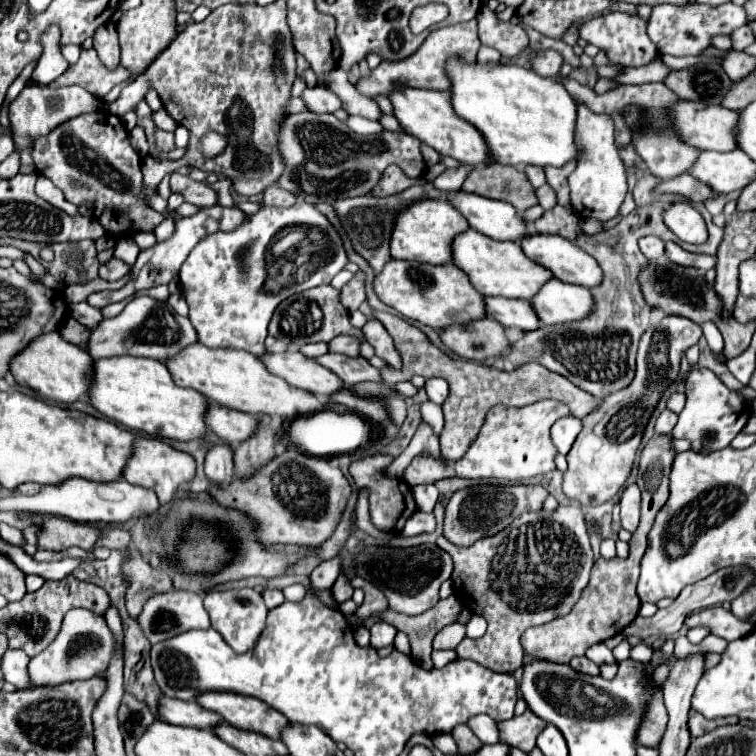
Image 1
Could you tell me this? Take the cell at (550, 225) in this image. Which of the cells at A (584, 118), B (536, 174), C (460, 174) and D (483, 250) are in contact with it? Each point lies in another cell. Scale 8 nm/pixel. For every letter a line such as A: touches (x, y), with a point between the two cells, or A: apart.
A: touches (576, 212)
B: apart
C: apart
D: apart

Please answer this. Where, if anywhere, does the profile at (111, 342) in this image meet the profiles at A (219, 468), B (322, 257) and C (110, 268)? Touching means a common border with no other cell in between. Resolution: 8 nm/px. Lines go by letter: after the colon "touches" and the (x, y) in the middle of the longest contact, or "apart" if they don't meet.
A: apart
B: touches (193, 327)
C: apart

